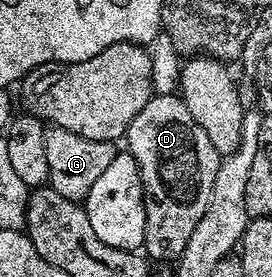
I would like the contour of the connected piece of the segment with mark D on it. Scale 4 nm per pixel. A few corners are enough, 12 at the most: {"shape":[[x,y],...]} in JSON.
{"shape":[[177,94],[124,136],[142,169],[144,251],[176,261],[220,156]]}

